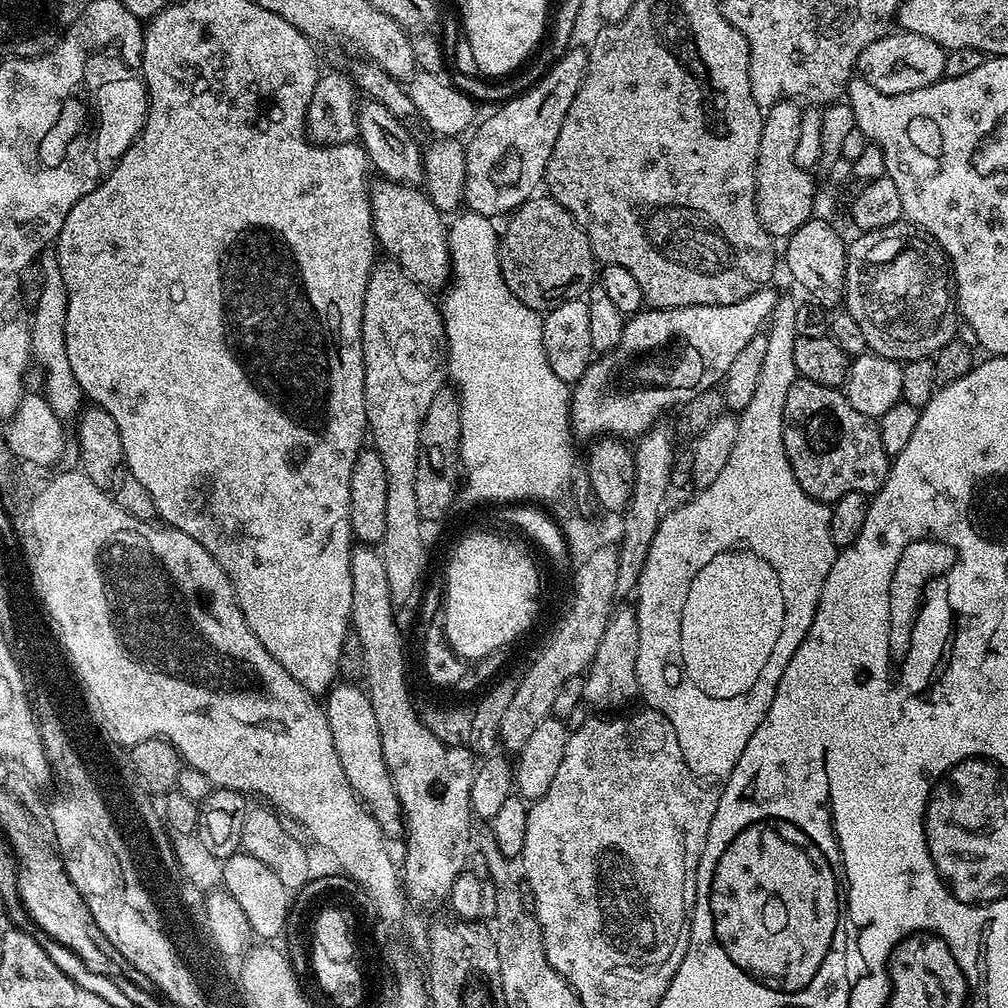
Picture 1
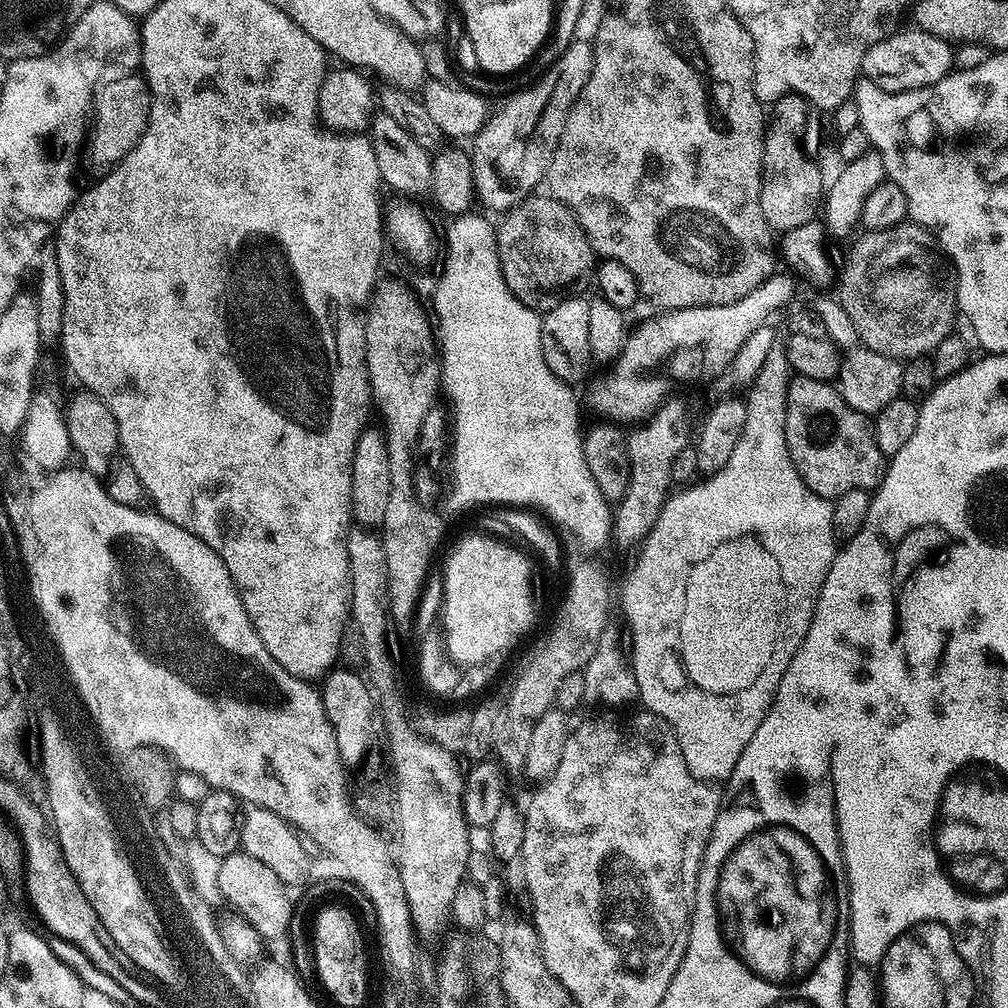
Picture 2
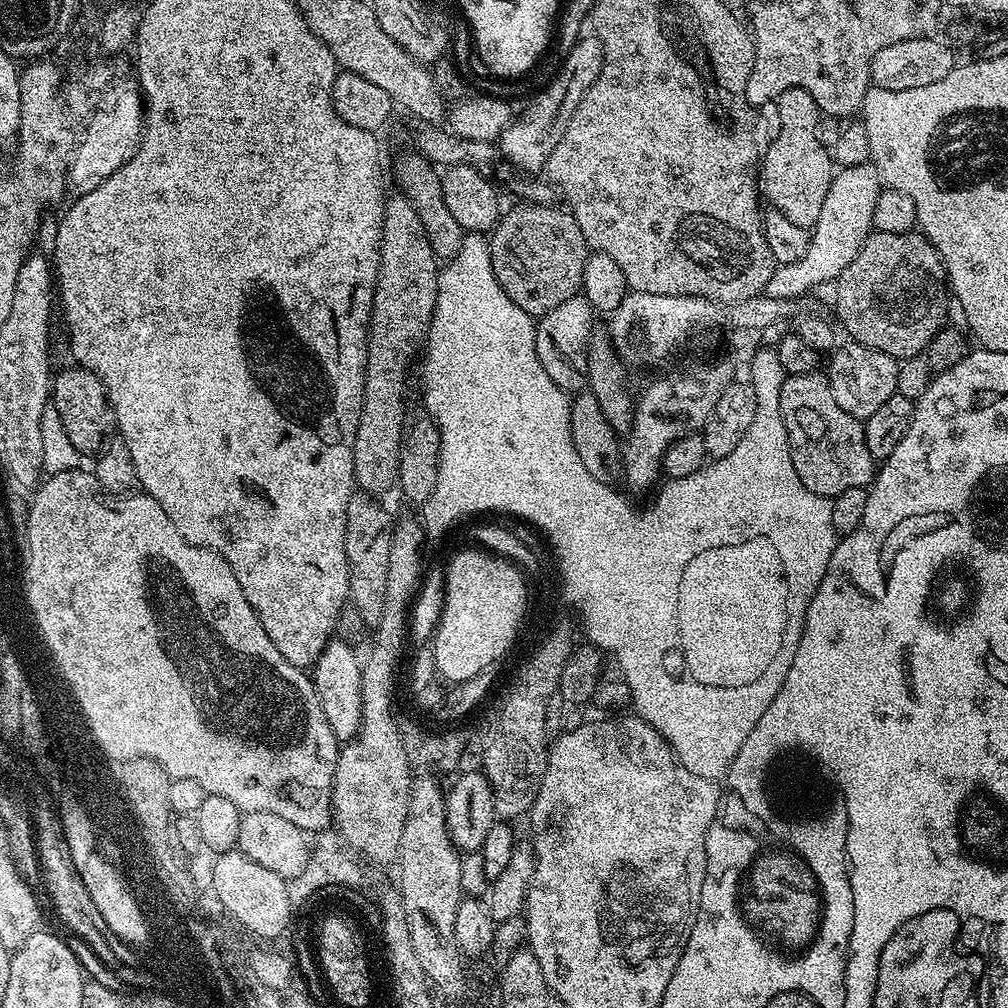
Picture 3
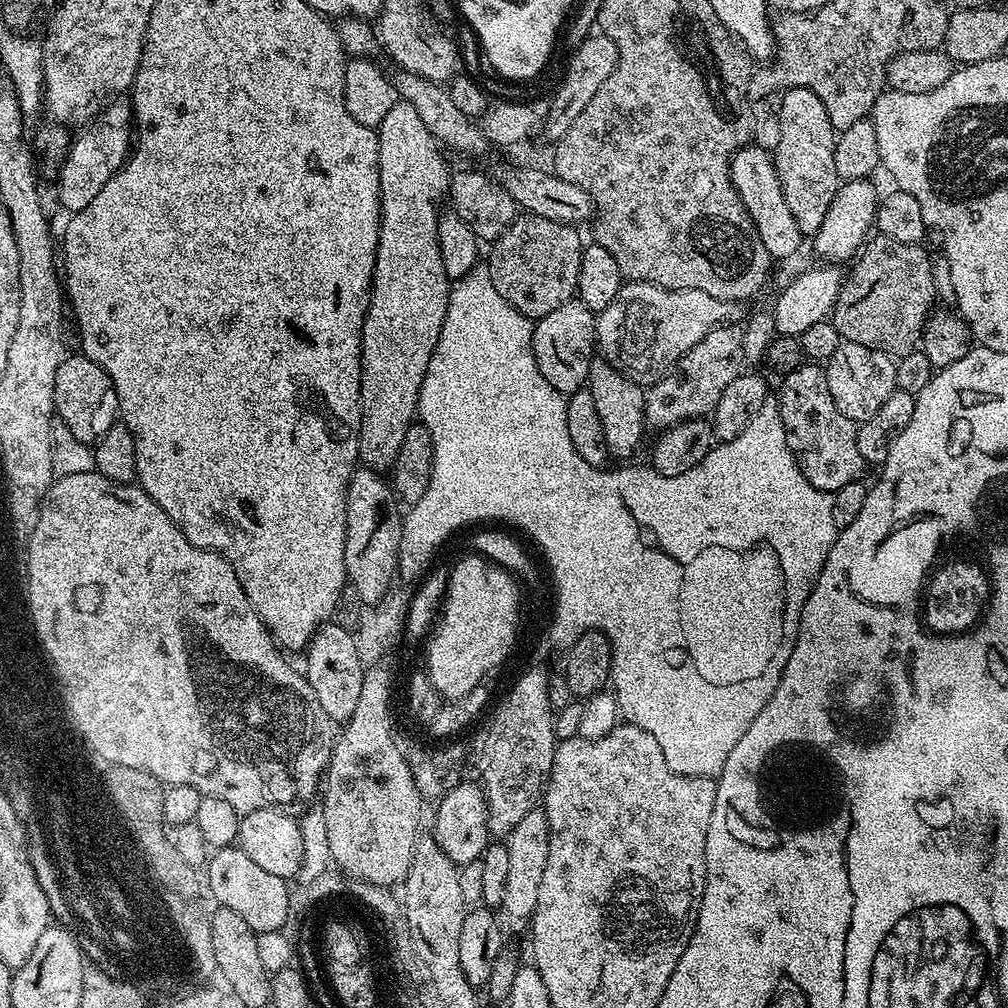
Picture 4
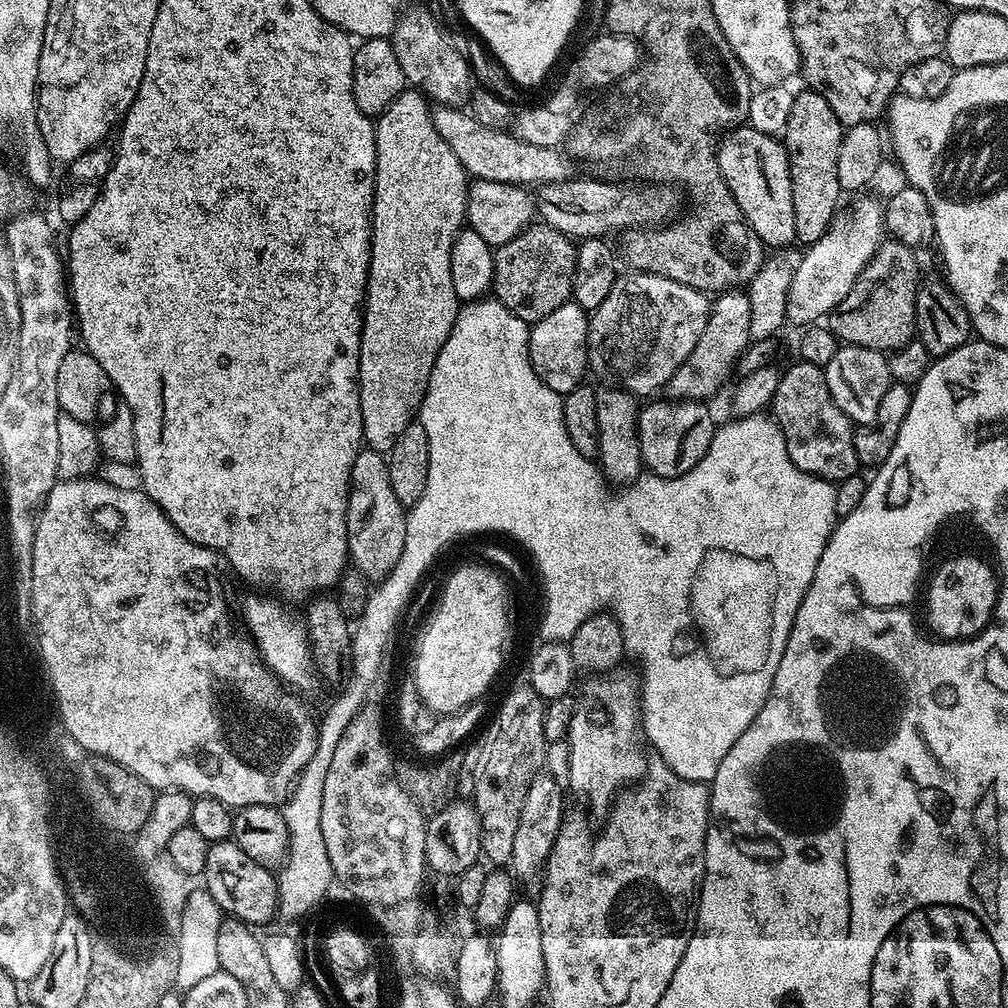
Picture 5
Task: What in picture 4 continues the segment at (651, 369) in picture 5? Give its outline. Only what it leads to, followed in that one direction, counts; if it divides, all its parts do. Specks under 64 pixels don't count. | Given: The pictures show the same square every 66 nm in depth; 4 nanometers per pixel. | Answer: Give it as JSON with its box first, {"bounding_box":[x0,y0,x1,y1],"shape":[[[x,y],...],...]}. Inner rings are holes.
{"bounding_box":[596,281,743,385],"shape":[[[627,281],[615,295],[613,302],[596,319],[596,340],[599,355],[623,373],[629,380],[641,385],[656,383],[681,360],[711,329],[741,323],[743,301],[713,298],[702,290],[670,290],[652,283]]]}

